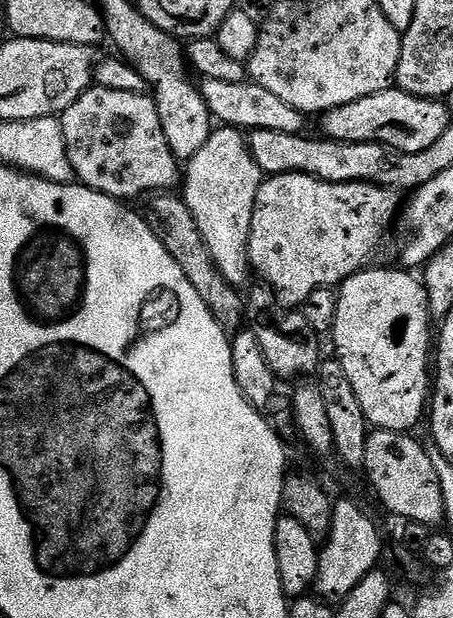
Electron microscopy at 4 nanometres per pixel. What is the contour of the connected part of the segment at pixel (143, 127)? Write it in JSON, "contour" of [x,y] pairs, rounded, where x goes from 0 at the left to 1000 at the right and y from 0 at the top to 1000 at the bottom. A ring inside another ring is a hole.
{"contour":[[[201,141],[163,170],[148,173],[130,194],[139,206],[139,225],[148,225],[148,257],[157,257],[163,288],[194,306],[285,328],[291,319],[311,322],[380,307],[389,293],[393,298],[395,262],[369,231],[369,218],[360,218],[360,199],[351,199],[351,180],[336,155]]]}

